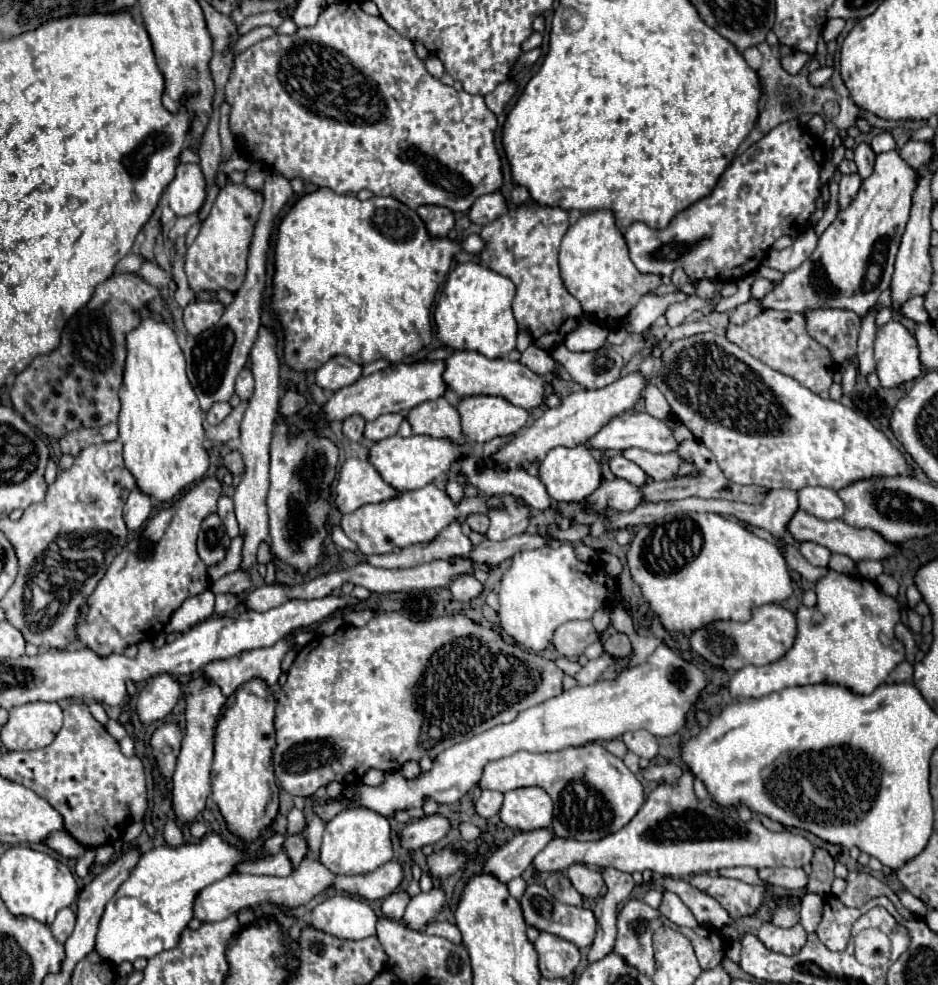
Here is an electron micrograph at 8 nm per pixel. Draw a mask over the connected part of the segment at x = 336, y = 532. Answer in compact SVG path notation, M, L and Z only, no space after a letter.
M334 528L334 530L332 530L332 540L334 540L342 550L350 550L350 552L356 552L356 550L358 550L356 542L352 542L352 540L342 532L342 528Z

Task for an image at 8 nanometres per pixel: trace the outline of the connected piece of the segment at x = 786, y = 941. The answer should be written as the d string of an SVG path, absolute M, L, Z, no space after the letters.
M764 922L758 938L772 952L792 956L806 944L806 930L802 928L802 924L796 924L792 928L776 928L772 922Z

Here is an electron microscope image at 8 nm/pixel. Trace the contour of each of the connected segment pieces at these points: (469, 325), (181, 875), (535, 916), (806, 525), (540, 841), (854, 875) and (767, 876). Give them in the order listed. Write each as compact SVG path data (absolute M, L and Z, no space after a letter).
M478 262L458 264L450 272L434 310L440 342L452 350L476 350L488 358L508 356L516 348L518 336L518 324L512 314L514 296L516 288L506 276Z
M206 834L196 844L182 844L178 848L172 846L158 846L150 852L142 854L138 864L130 870L128 880L122 882L114 898L106 904L106 910L100 918L98 934L96 934L96 952L102 956L102 960L110 962L112 966L118 966L122 962L134 962L136 958L152 958L160 954L162 950L170 950L178 944L180 932L188 926L192 920L192 904L194 896L208 884L226 878L232 874L232 868L236 862L240 862L242 856L236 848L228 846L218 834Z
M530 884L520 900L522 904L522 912L524 912L524 920L526 924L538 928L538 930L544 930L544 932L550 932L550 934L556 934L572 944L576 944L578 948L586 948L594 942L594 936L596 936L596 918L594 918L594 912L586 906L568 906L568 904L562 904L558 900L554 900L554 896L548 894L548 890L542 886L542 884Z
M798 510L790 524L788 524L788 532L792 534L794 540L798 542L816 542L822 544L826 548L830 548L830 552L838 552L838 554L846 554L852 560L884 560L894 546L890 542L886 542L880 534L872 532L872 530L860 530L860 528L852 528L848 524L844 524L840 518L838 520L820 520L804 510Z
M544 830L520 832L516 834L506 846L502 846L484 866L484 872L494 874L500 882L508 883L513 878L519 877L534 860L534 856L554 838L554 834Z
M854 870L848 874L846 878L848 886L844 890L844 894L840 894L838 898L850 906L850 908L862 908L868 900L876 898L876 896L888 896L892 900L892 904L896 906L896 910L904 916L904 918L914 918L914 914L902 906L900 898L896 896L896 892L890 890L890 886L886 886L884 882L880 882L878 878L862 872L862 870Z
M762 868L758 870L758 878L786 890L800 890L808 884L808 876L802 868Z

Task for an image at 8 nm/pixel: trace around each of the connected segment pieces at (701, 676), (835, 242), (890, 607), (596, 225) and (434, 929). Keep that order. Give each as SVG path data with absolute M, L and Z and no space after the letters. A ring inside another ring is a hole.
M658 646L644 664L624 670L614 680L602 680L590 686L574 686L572 690L566 690L544 704L520 712L510 724L494 726L466 742L446 748L434 760L432 770L428 774L422 772L416 780L404 780L400 772L386 772L382 786L370 788L358 782L354 784L352 792L358 792L358 802L364 808L382 816L392 816L396 810L406 810L408 806L422 806L424 796L434 798L438 804L452 804L478 784L488 762L500 760L518 750L554 752L568 746L582 746L586 742L614 740L628 730L640 728L646 728L658 738L674 736L686 726L686 716L696 706L706 686L708 676L698 666L686 662L668 646ZM676 670L680 670L682 676L674 678Z
M898 150L878 154L874 172L862 180L862 188L852 204L840 210L836 220L824 230L812 256L796 270L784 274L782 282L762 298L762 306L788 312L842 308L860 316L866 314L890 286L900 238L906 220L910 220L914 188L918 188L918 170Z
M828 568L828 574L816 582L816 594L816 606L796 610L798 632L792 648L766 666L738 670L730 680L732 698L762 698L788 686L820 682L840 684L856 694L870 694L904 660L904 646L894 636L894 626L900 620L898 602L880 592L874 582Z
M612 210L584 212L578 222L568 228L560 244L560 272L566 290L580 300L584 314L608 328L616 328L646 292L662 284L656 274L638 272L628 256L624 234L618 230Z
M432 922L432 924L426 928L426 932L434 934L434 936L448 938L448 940L454 942L454 944L460 944L460 942L462 942L458 928L456 928L454 924L450 924L450 922Z

